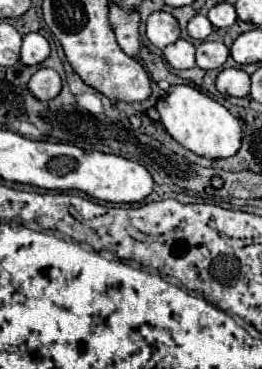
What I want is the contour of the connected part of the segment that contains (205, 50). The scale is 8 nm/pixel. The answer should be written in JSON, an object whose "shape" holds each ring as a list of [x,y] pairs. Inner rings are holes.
{"shape":[[[203,41],[197,47],[197,65],[201,69],[219,69],[229,57],[229,49],[219,41]]]}

